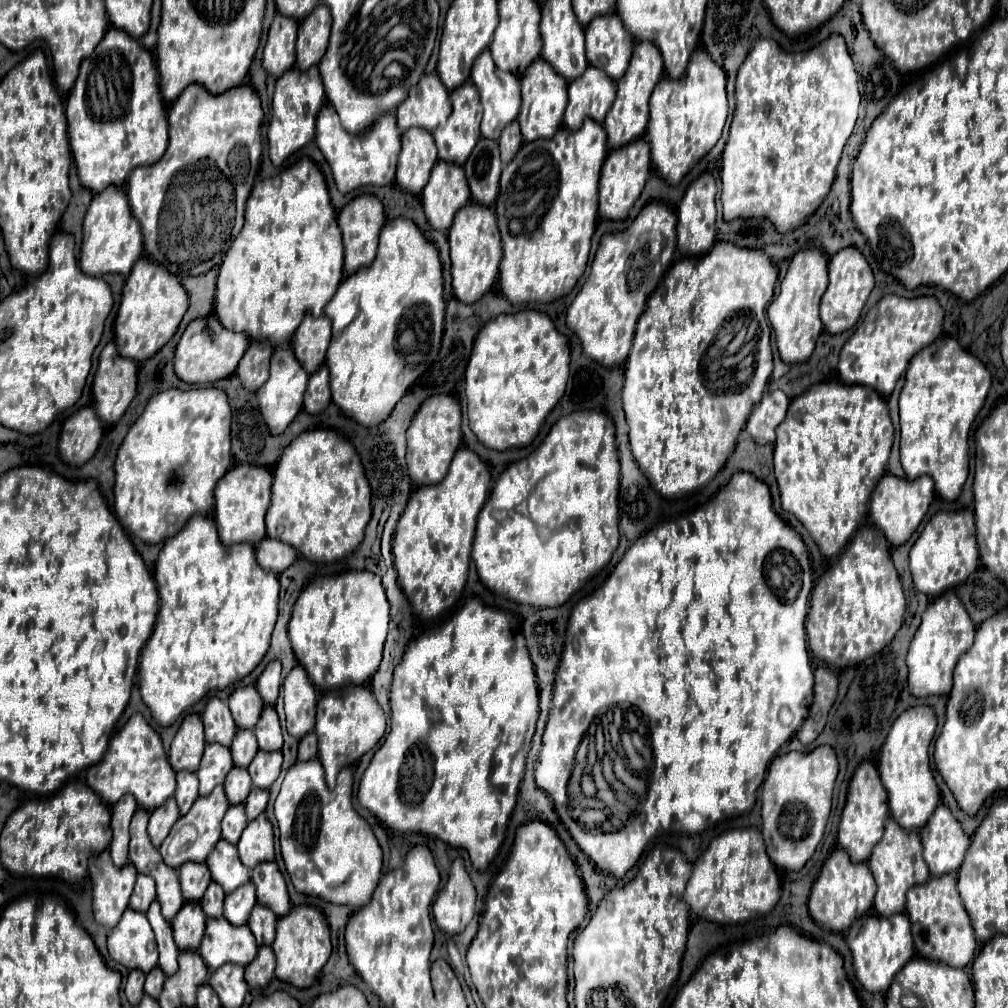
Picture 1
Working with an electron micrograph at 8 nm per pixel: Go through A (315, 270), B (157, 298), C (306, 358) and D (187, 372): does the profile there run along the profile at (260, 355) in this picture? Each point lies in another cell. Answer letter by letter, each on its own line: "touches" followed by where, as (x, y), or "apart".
A: touches (263, 341)
B: apart
C: apart
D: touches (243, 356)

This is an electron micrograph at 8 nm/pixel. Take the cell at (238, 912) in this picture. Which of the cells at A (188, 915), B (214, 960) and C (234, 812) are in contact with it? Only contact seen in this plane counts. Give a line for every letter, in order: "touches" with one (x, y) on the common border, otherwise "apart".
A: apart
B: touches (231, 922)
C: apart

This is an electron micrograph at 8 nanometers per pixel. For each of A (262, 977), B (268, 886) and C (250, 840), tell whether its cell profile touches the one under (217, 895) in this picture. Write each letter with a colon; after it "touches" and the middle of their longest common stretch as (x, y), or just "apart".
A: apart
B: apart
C: apart

